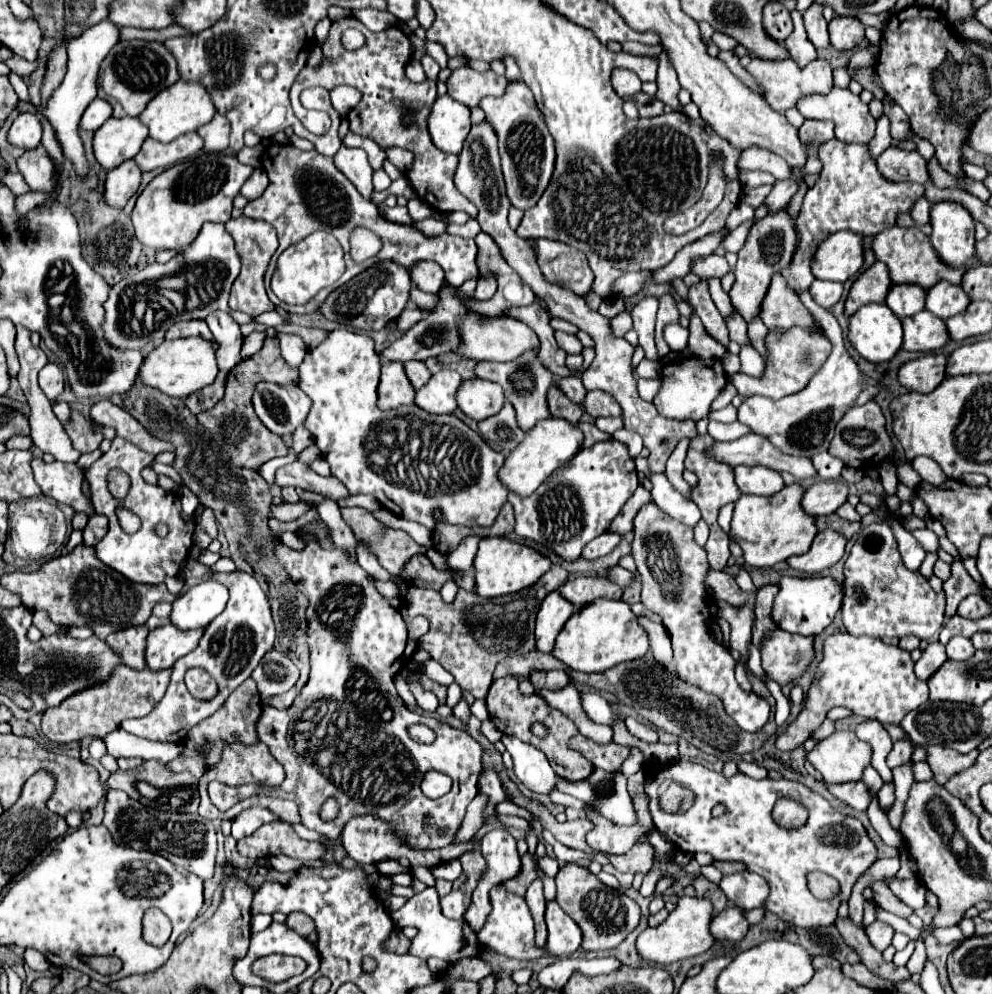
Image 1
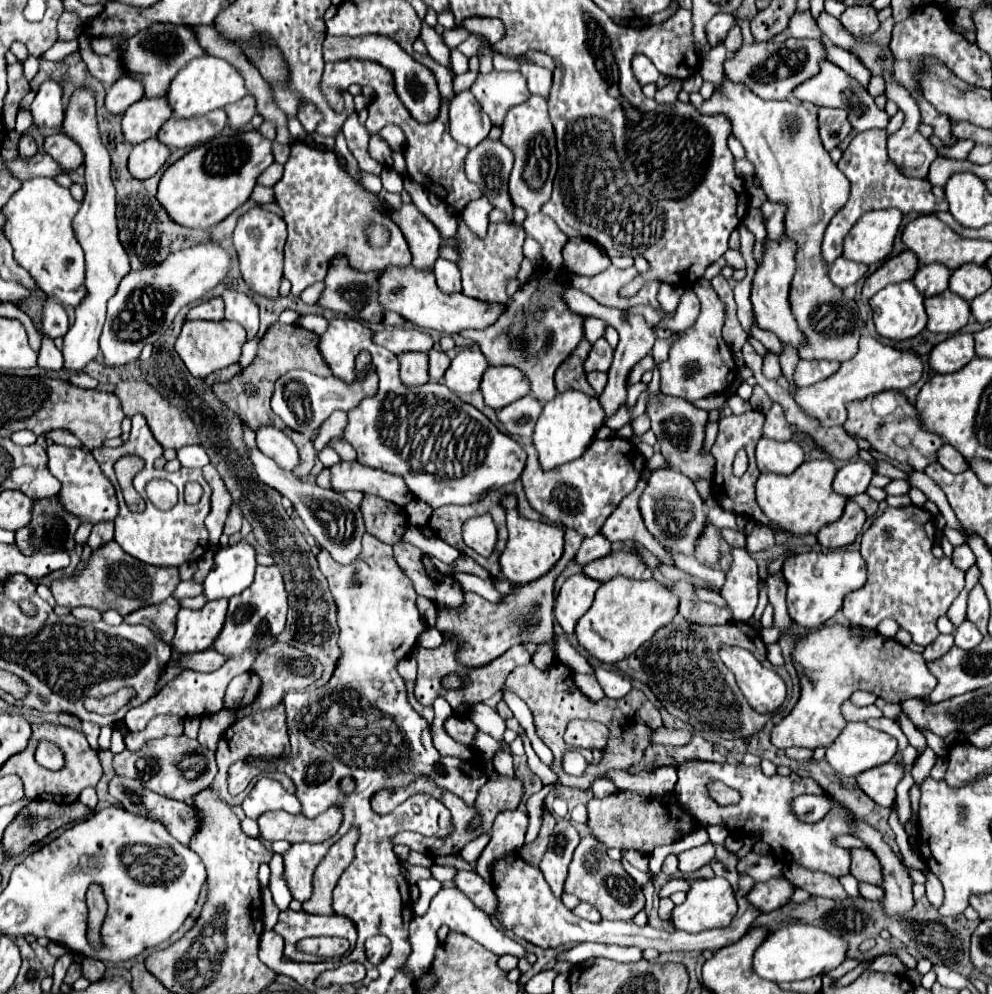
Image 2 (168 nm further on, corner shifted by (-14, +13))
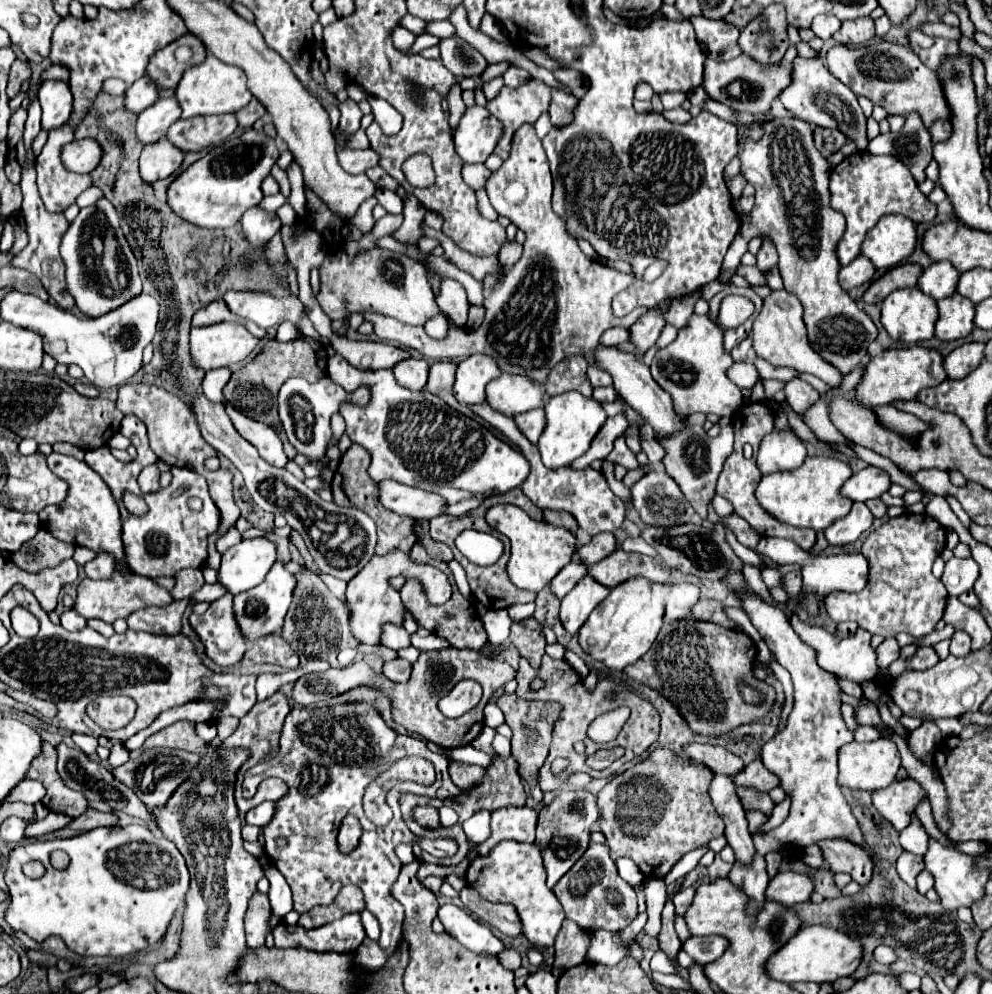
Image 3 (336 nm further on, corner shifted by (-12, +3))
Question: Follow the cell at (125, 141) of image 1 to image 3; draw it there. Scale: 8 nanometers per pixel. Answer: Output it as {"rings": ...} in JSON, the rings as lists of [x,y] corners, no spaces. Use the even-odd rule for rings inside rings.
{"rings":[[[174,96],[160,98],[156,104],[146,108],[144,112],[140,112],[138,124],[136,124],[138,138],[144,144],[158,142],[162,136],[166,136],[168,128],[180,118],[180,114],[182,114],[182,108]]]}

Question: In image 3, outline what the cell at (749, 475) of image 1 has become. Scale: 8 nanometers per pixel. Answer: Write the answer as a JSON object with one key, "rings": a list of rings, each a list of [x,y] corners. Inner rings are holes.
{"rings":[[[792,426],[784,430],[772,430],[760,442],[758,452],[758,468],[762,474],[794,470],[806,458],[806,446],[796,436]]]}

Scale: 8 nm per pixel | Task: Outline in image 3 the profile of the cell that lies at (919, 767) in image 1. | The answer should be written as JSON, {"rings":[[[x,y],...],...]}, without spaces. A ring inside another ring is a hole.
{"rings":[[[914,820],[906,832],[900,832],[900,844],[906,852],[924,856],[928,852],[928,834],[924,832],[920,820]]]}

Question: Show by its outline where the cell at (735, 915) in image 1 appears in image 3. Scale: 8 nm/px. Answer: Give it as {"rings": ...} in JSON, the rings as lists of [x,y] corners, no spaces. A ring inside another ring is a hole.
{"rings":[[[780,872],[770,880],[766,890],[766,900],[774,900],[786,906],[796,906],[800,902],[810,900],[812,892],[814,892],[814,882],[808,874]]]}

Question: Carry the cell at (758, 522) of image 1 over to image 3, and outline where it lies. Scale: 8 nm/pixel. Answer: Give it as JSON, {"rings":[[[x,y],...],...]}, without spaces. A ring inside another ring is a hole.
{"rings":[[[806,456],[806,462],[800,468],[762,476],[756,488],[756,498],[774,518],[786,524],[814,528],[818,532],[826,530],[836,518],[842,518],[850,512],[852,500],[840,494],[842,484],[850,476],[852,468],[834,456]]]}

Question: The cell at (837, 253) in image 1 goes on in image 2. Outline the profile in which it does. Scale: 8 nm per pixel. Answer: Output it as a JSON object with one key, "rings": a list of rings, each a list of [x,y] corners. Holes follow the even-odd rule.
{"rings":[[[896,208],[864,214],[844,238],[842,256],[862,264],[884,260],[894,244],[902,222],[902,212]]]}

